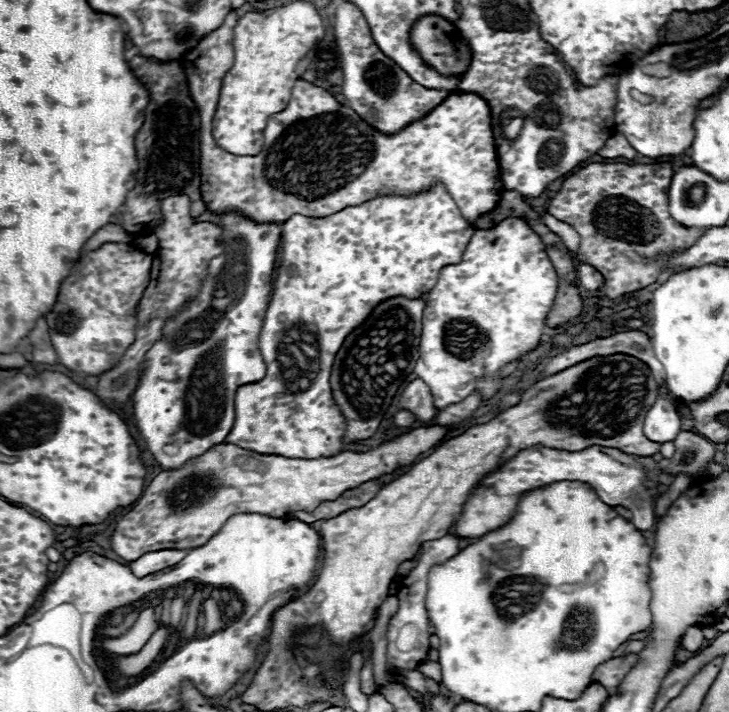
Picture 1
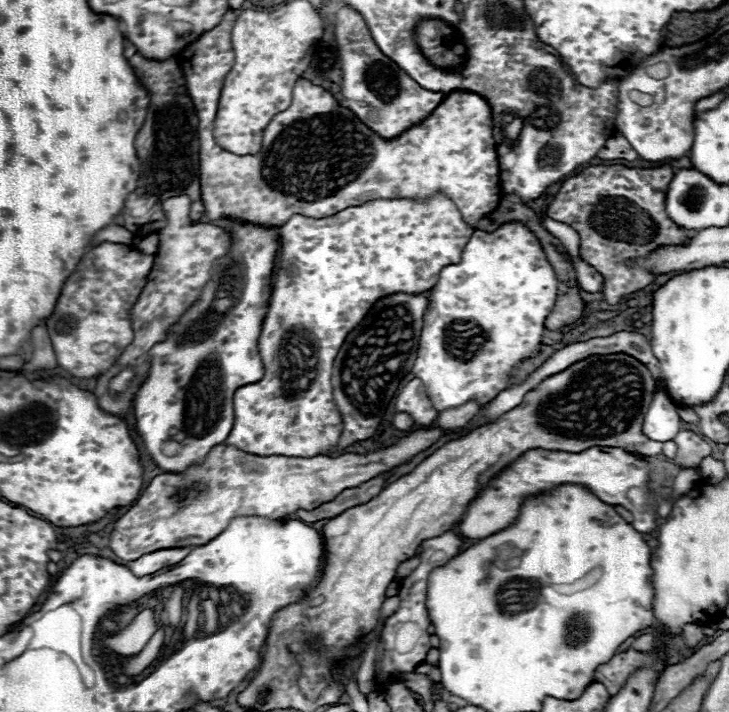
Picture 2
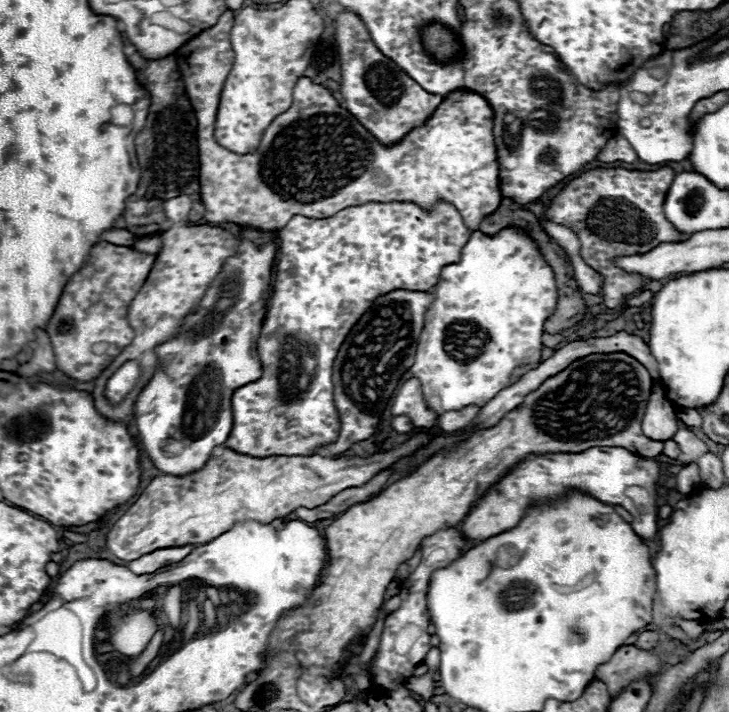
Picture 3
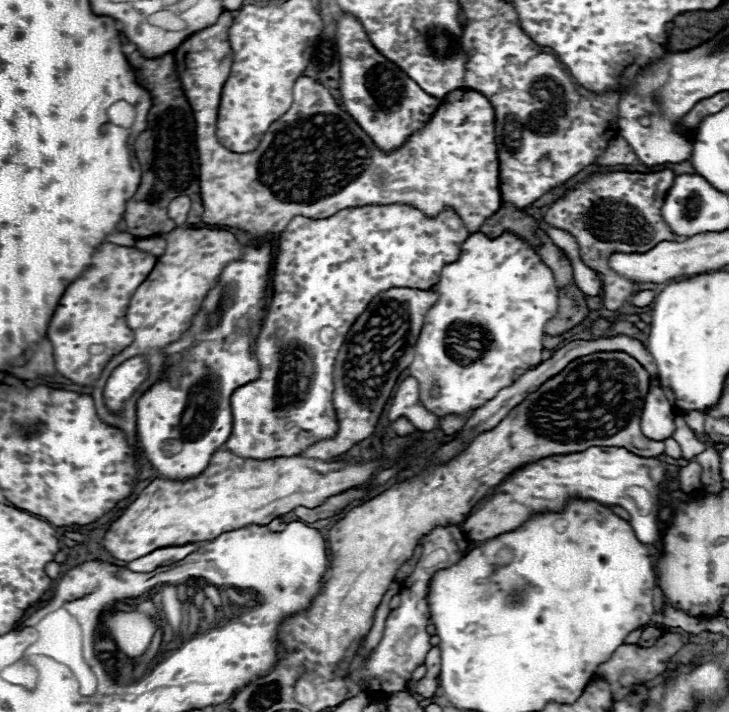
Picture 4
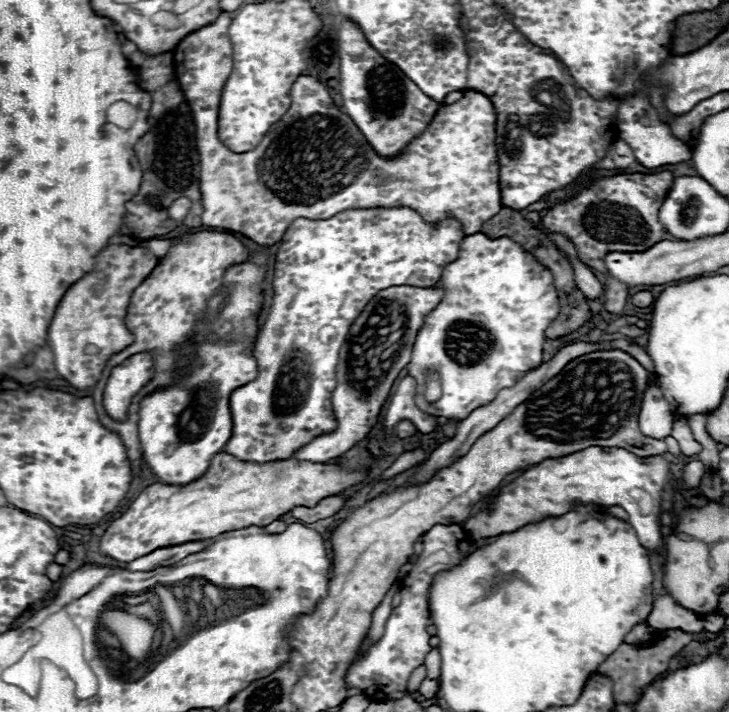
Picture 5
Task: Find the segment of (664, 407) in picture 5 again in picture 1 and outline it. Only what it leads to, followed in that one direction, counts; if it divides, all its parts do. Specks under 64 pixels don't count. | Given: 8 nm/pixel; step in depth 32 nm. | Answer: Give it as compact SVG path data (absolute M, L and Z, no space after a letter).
M658 396L650 412L646 414L644 434L652 442L664 444L664 442L674 440L678 432L680 432L680 416L678 416L676 406L670 400L666 400L664 396Z

